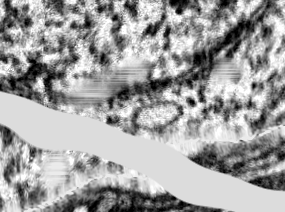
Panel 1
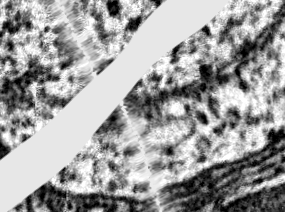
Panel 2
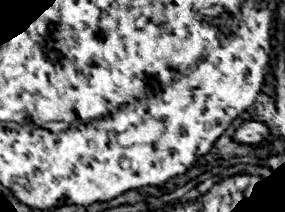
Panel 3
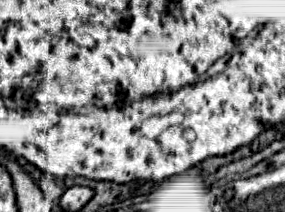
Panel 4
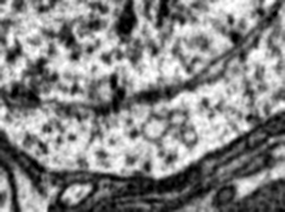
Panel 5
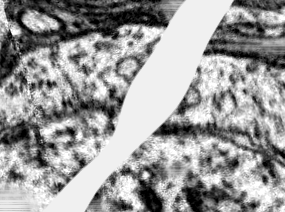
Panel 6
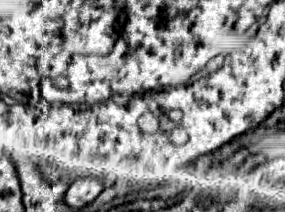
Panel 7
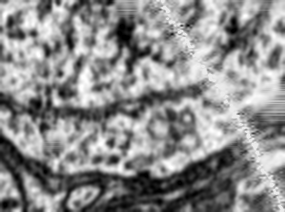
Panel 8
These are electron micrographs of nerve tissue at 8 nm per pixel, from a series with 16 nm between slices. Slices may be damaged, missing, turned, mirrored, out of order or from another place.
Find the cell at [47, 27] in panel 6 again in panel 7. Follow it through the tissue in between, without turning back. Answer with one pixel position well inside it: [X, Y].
[83, 193]

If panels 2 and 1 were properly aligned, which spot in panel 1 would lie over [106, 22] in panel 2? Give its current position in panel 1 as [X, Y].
[124, 23]

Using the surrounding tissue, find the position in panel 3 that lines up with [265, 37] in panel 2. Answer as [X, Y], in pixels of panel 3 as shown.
[7, 127]

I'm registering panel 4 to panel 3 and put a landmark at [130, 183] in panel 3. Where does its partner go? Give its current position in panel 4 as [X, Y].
[201, 154]

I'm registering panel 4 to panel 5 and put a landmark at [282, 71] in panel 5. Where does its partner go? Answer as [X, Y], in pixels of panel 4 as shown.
[281, 67]

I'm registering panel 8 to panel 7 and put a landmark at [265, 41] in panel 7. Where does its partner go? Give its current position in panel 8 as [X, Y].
[265, 38]

